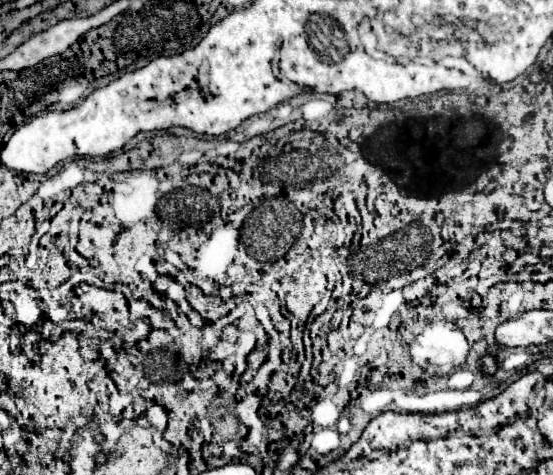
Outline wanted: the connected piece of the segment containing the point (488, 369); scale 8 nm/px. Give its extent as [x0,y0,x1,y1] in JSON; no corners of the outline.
[479,354,497,376]

